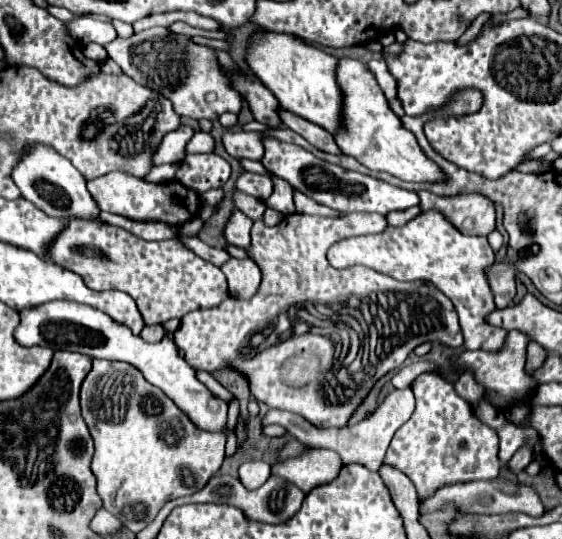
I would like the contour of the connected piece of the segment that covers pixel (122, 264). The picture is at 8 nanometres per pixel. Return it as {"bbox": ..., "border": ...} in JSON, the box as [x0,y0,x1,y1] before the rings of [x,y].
{"bbox":[53,220,229,324],"border":[[[101,220],[69,222],[61,238],[53,242],[53,262],[81,274],[93,290],[127,292],[137,302],[147,324],[163,324],[171,318],[183,318],[193,310],[213,308],[229,296],[221,268],[199,258],[181,240],[147,242]]]}

